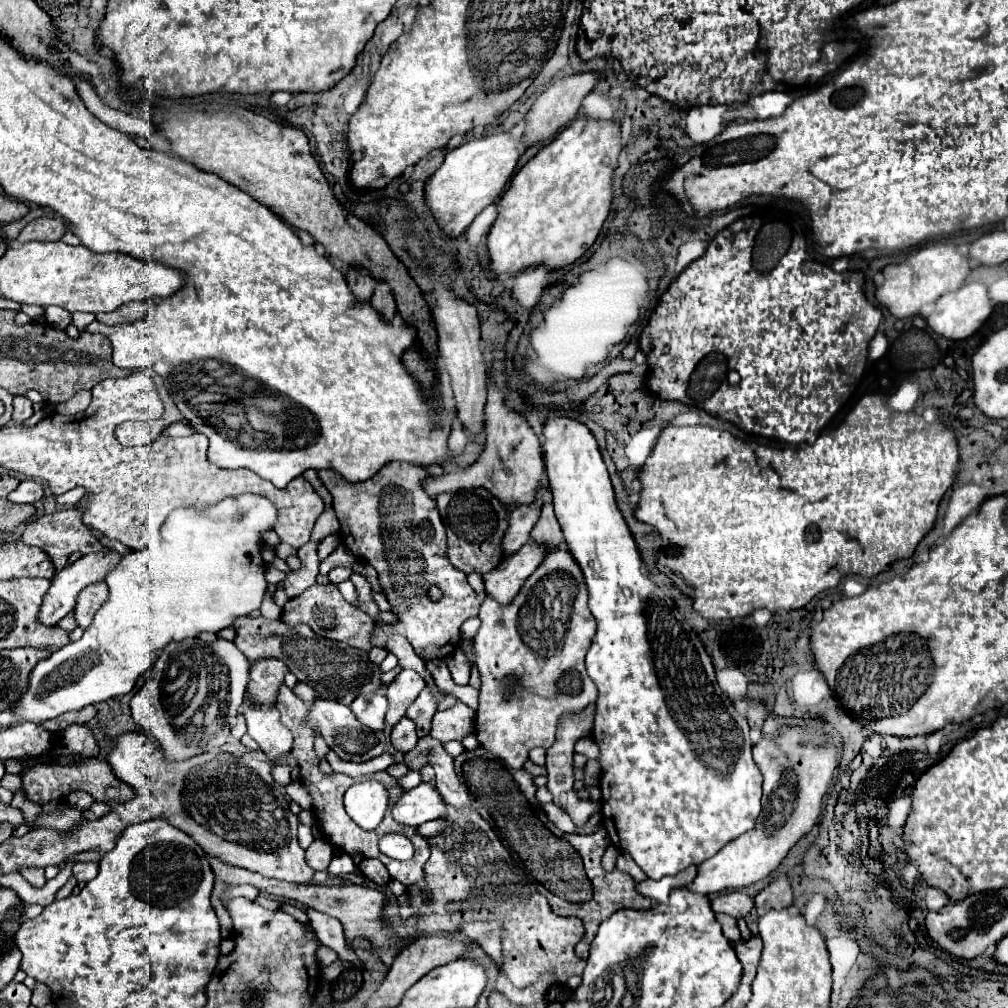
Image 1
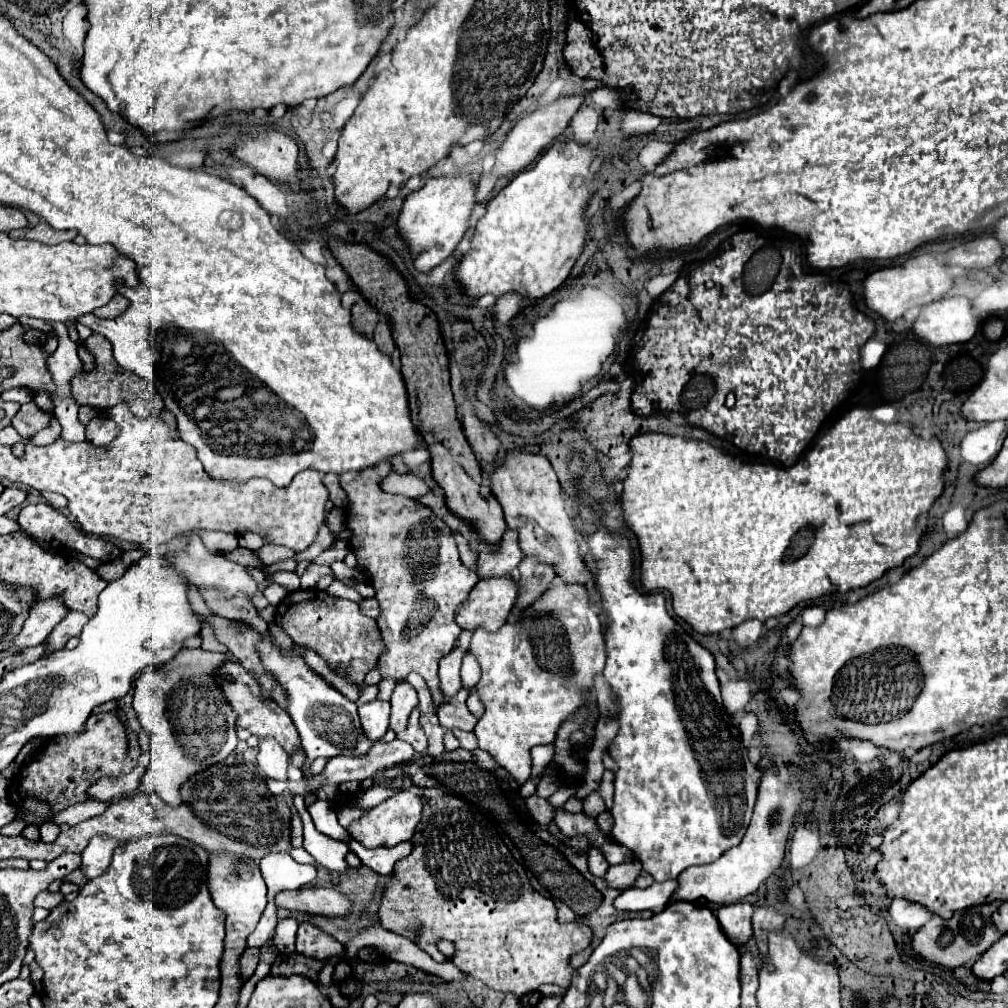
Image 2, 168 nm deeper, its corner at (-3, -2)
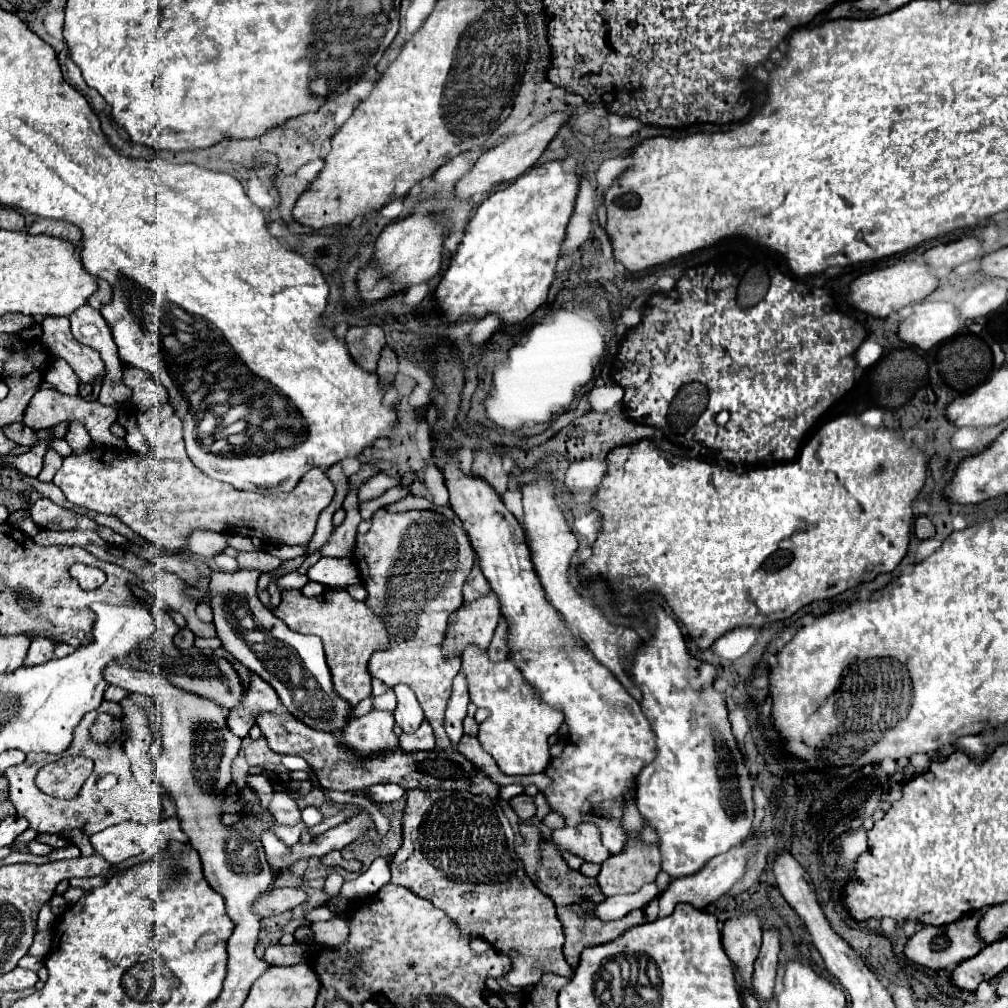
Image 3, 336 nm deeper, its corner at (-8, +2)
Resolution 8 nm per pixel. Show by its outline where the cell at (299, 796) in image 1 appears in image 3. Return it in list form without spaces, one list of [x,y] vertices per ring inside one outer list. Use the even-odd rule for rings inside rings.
[[[248,774],[246,784],[260,795],[271,796],[274,794],[270,779],[264,774]]]

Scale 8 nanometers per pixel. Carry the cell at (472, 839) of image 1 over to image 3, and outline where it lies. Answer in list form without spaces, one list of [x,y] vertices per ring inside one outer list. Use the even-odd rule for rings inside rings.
[[[411,790],[409,796],[407,796],[407,814],[403,818],[403,844],[401,848],[397,850],[393,862],[391,862],[391,880],[389,884],[397,884],[397,886],[405,886],[409,888],[413,894],[433,902],[439,910],[443,910],[453,922],[455,926],[459,928],[461,934],[467,934],[467,936],[481,936],[483,940],[487,940],[495,950],[501,950],[501,954],[507,954],[511,958],[511,970],[503,976],[511,986],[515,988],[525,988],[525,986],[531,986],[535,982],[539,982],[539,976],[545,974],[545,972],[553,972],[553,974],[559,974],[559,976],[565,976],[565,978],[573,978],[575,970],[565,962],[563,958],[563,952],[561,952],[561,946],[563,946],[563,926],[557,918],[557,912],[555,912],[555,904],[551,902],[551,898],[547,898],[533,882],[531,878],[527,878],[525,870],[523,870],[523,862],[519,860],[517,852],[515,852],[517,844],[515,844],[515,830],[509,822],[509,818],[505,816],[505,812],[501,810],[501,806],[497,802],[491,802],[489,798],[485,796],[473,796],[473,798],[455,798],[453,794],[447,794],[443,790]]]

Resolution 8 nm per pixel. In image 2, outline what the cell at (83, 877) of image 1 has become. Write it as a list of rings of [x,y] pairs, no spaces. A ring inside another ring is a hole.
[[[94,836],[88,842],[86,850],[82,852],[82,866],[80,866],[80,870],[86,874],[88,880],[106,872],[106,868],[110,866],[110,858],[118,846],[120,840],[106,838],[106,836]]]

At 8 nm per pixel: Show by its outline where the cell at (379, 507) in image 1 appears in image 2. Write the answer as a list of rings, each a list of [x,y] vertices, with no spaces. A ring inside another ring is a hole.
[[[380,462],[374,468],[366,468],[362,472],[346,472],[340,476],[340,484],[350,500],[350,516],[346,516],[346,526],[352,530],[350,548],[358,560],[358,568],[362,568],[370,576],[372,588],[376,590],[374,598],[380,604],[380,616],[376,618],[376,622],[382,630],[382,642],[388,646],[388,654],[378,660],[382,678],[404,682],[410,672],[420,674],[432,692],[434,708],[440,708],[444,704],[444,694],[440,690],[438,662],[454,648],[454,642],[462,632],[462,628],[454,622],[454,610],[468,598],[470,590],[478,582],[478,576],[460,562],[452,530],[430,508],[414,502],[412,498],[382,492],[380,480],[390,472],[390,464]],[[412,570],[432,570],[432,574],[414,576]]]

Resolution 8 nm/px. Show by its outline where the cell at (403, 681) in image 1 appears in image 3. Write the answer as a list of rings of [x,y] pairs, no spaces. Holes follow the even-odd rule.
[[[397,684],[397,708],[395,708],[395,722],[401,726],[403,732],[415,732],[423,720],[423,710],[417,702],[417,696],[409,690],[407,684]]]

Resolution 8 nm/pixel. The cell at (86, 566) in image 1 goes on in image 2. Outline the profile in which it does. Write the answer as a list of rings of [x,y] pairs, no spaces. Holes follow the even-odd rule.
[[[50,598],[44,602],[38,602],[30,616],[26,618],[22,630],[18,632],[18,638],[14,638],[14,648],[24,650],[38,646],[46,640],[46,636],[52,632],[52,628],[68,614],[66,606],[58,598]]]

